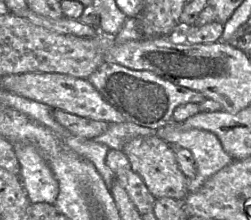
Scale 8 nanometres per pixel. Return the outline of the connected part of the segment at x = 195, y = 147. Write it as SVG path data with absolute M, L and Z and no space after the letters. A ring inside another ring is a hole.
M169 125L156 130L158 137L171 146L188 149L195 160L196 175L188 179L188 193L199 190L212 176L234 159L225 152L218 137L202 129L174 129Z

